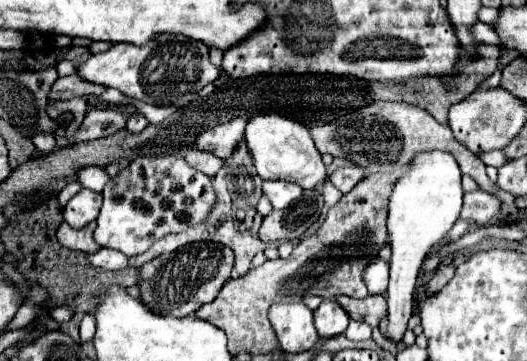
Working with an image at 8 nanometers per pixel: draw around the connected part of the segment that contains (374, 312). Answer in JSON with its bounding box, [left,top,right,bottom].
[336,296,386,328]

